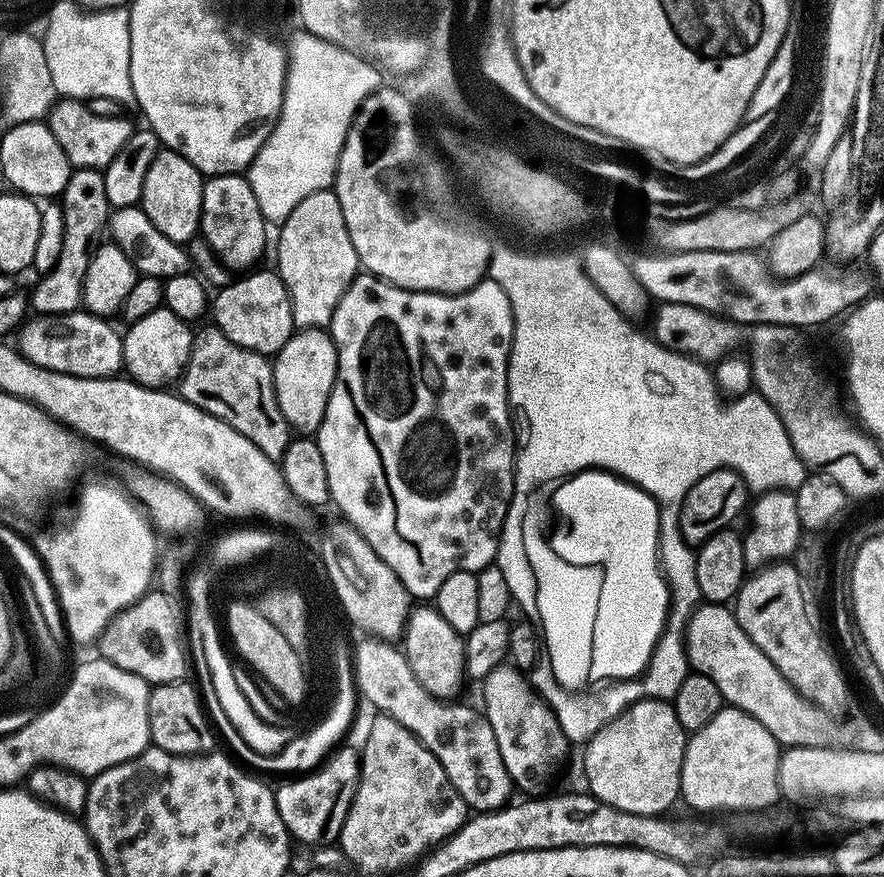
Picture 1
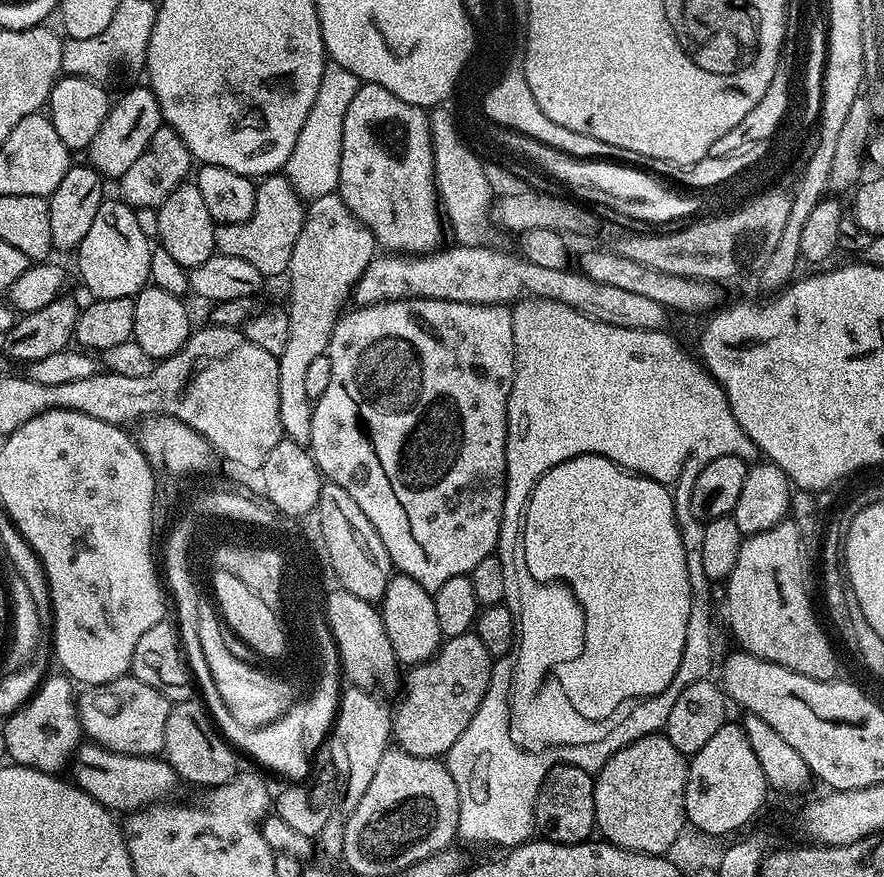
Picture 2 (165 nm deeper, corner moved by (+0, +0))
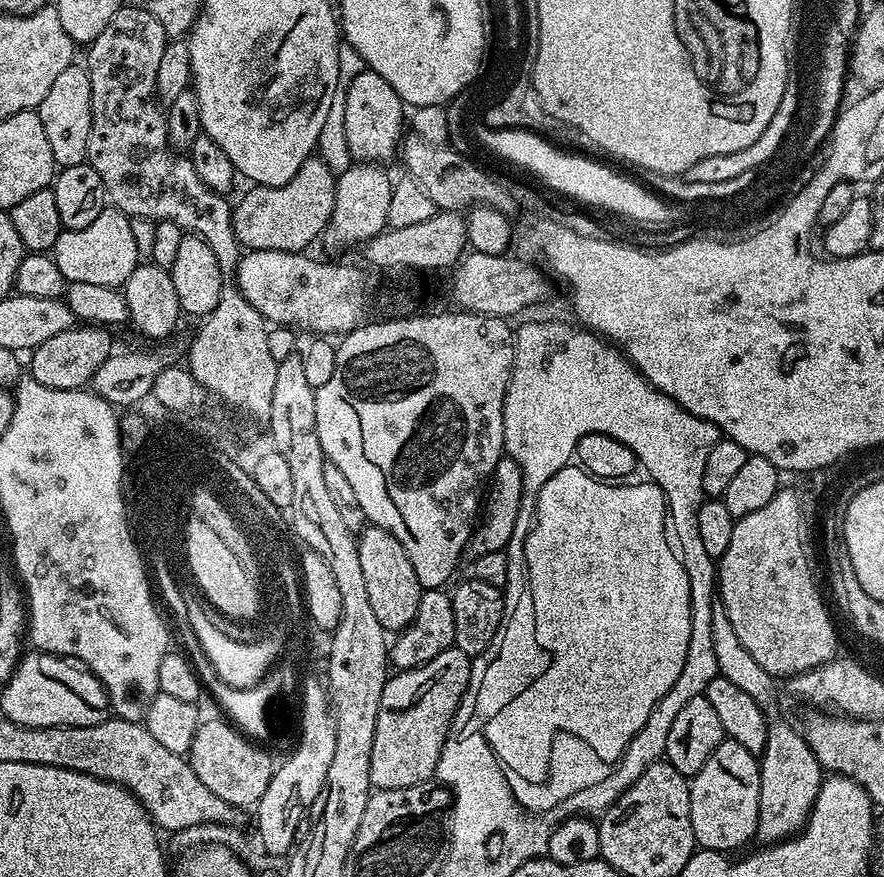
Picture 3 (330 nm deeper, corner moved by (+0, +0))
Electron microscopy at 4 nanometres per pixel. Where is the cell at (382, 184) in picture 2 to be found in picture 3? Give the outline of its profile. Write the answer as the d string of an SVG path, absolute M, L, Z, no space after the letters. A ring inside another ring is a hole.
M367 68L362 73L358 74L356 78L354 78L353 82L350 82L347 88L347 98L346 98L346 109L345 109L345 129L346 129L346 142L348 147L350 148L350 152L353 156L353 159L358 162L365 163L385 163L384 160L390 159L396 152L398 152L399 146L401 145L404 130L402 130L403 126L406 126L406 112L404 116L404 111L406 111L406 106L401 99L401 97L397 94L397 91L393 89L392 86L381 75L374 74L371 69Z

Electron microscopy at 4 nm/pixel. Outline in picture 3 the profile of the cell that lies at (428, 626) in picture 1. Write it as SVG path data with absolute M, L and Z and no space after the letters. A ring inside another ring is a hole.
M365 527L356 541L358 559L362 561L362 575L366 581L366 591L370 597L370 606L382 622L385 632L399 634L408 627L408 623L418 614L418 602L422 591L418 582L418 574L414 574L414 566L410 566L410 558L406 558L406 550L402 550L402 542L381 528Z

